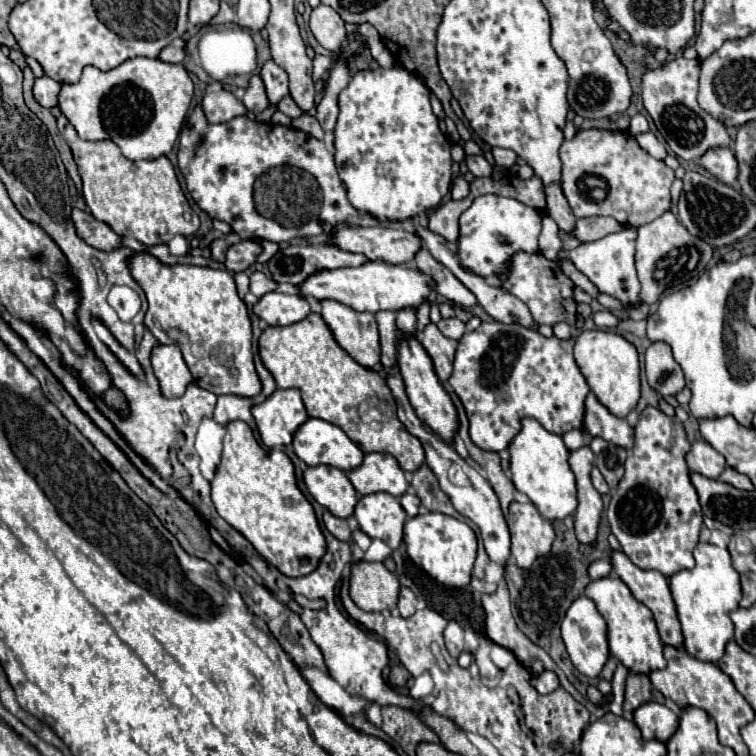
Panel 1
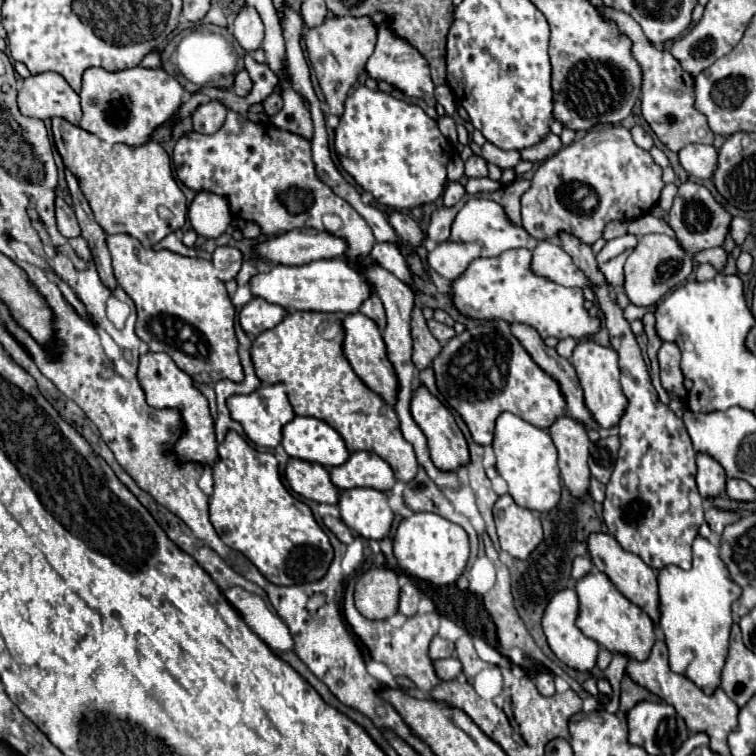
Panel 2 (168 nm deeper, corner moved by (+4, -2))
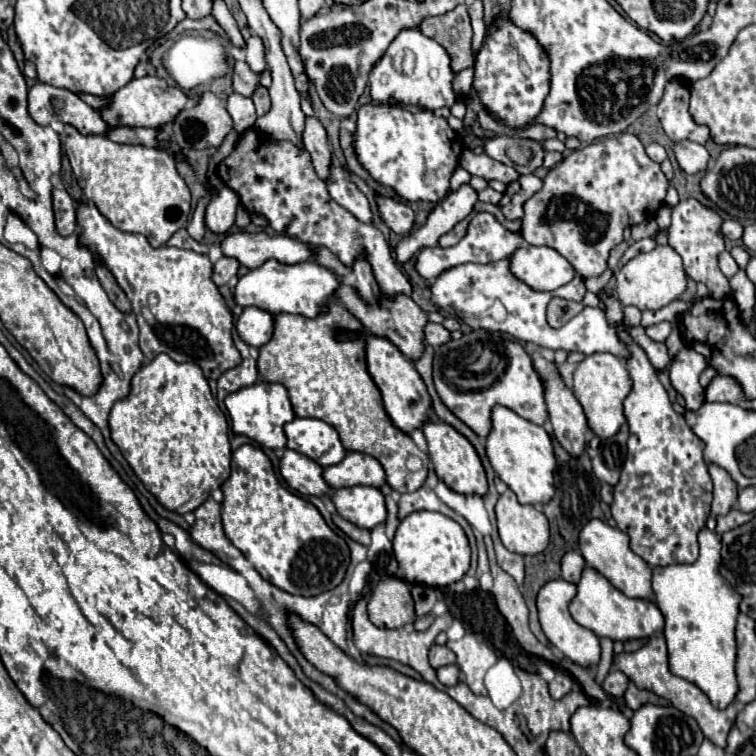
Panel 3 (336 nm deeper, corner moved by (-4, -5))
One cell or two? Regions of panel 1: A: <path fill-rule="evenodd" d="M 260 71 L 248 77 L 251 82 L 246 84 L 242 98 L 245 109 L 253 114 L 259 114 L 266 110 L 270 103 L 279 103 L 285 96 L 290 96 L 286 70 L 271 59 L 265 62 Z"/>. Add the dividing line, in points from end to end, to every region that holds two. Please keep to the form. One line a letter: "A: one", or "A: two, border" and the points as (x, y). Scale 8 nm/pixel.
A: two, border (260, 73), (264, 88), (269, 103)

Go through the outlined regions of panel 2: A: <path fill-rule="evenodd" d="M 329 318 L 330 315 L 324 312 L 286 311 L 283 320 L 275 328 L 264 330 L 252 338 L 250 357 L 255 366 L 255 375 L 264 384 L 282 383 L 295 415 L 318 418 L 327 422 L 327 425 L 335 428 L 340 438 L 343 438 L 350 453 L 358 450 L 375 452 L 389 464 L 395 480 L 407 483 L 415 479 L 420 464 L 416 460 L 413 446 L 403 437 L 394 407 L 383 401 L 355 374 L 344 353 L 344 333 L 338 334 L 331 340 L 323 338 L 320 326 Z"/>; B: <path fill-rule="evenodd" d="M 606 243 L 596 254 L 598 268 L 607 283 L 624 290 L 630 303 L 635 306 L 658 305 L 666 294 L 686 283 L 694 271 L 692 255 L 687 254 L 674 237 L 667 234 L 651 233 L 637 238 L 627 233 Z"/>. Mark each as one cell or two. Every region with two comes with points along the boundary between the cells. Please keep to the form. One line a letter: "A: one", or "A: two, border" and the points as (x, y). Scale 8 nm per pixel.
A: one
B: two, border (638, 238), (636, 245), (624, 261), (621, 287)

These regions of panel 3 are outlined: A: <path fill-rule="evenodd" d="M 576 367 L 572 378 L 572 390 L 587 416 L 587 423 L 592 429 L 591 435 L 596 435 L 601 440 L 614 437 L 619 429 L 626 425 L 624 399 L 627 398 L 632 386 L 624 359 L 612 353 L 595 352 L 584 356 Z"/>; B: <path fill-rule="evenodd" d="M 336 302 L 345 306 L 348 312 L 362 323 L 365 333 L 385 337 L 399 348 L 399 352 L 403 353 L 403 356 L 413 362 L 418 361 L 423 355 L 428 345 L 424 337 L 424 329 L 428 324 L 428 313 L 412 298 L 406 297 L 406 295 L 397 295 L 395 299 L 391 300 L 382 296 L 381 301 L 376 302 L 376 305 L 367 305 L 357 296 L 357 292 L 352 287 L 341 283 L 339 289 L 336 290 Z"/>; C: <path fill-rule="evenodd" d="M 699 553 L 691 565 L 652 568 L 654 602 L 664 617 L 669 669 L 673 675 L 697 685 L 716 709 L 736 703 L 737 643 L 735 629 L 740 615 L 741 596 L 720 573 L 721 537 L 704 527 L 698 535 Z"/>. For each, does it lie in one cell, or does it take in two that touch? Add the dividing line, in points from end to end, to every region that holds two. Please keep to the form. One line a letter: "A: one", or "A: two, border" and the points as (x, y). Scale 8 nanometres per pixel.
A: one
B: one
C: one

